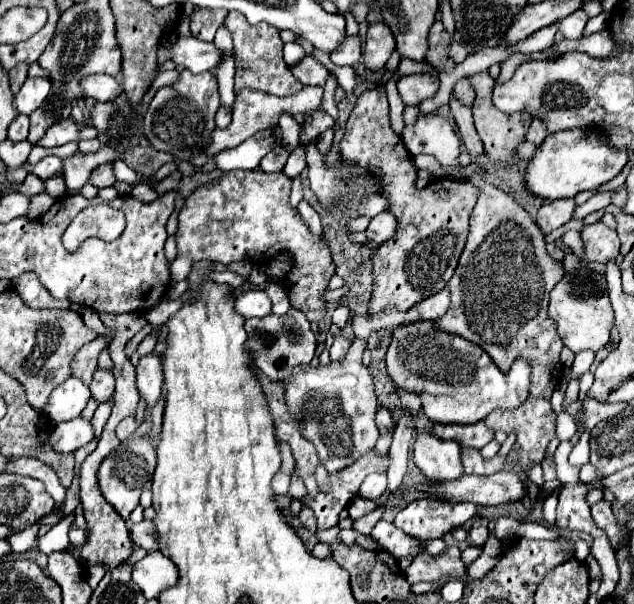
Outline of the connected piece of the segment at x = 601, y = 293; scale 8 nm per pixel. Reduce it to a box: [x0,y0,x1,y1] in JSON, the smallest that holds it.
[548,269,614,353]

